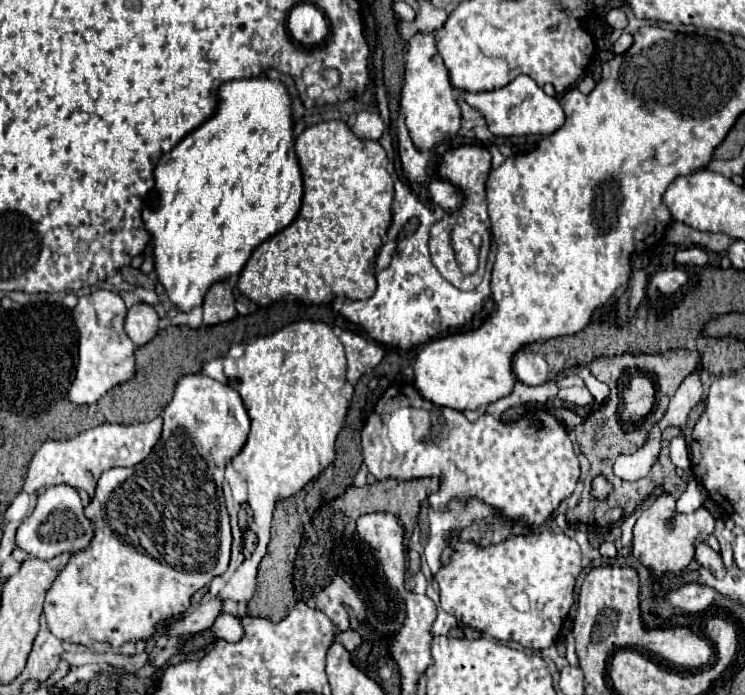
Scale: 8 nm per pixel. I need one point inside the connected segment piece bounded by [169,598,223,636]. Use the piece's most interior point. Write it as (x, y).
(203, 618)

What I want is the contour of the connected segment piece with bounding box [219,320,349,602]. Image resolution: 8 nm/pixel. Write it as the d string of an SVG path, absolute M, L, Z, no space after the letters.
M297 320L297 322L283 326L279 332L275 332L271 336L258 336L248 340L243 356L237 360L226 356L223 358L223 366L225 366L225 378L227 378L229 386L241 394L245 410L251 420L249 438L243 446L243 450L231 461L242 483L230 485L230 487L235 502L240 506L239 526L243 531L248 528L250 519L242 507L244 503L247 503L255 516L259 544L257 544L255 552L251 554L251 558L247 558L235 570L235 574L231 576L227 586L219 592L219 596L223 600L231 598L235 602L247 602L255 592L257 568L259 568L259 562L265 556L267 544L271 540L269 528L271 528L271 516L273 516L275 504L279 500L289 498L289 496L297 494L299 490L303 490L303 486L307 482L311 482L315 476L319 476L335 458L335 440L343 428L343 422L345 422L345 416L349 410L349 400L341 394L341 388L347 380L347 360L345 360L345 352L343 352L339 338L333 334L333 330L325 322Z

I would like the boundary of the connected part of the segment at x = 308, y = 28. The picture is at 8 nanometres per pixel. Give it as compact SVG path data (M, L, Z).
M303 2L291 8L287 16L287 30L293 42L305 48L313 48L313 46L321 46L327 40L329 22L323 10L319 10L309 2Z

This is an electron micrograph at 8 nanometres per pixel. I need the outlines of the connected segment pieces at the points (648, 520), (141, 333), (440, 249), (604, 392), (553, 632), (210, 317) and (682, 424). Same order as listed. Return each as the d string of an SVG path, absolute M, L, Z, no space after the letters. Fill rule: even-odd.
M669 494L659 496L647 510L643 510L643 514L637 518L635 526L633 526L633 558L637 558L645 568L651 570L651 574L655 576L655 580L663 582L665 574L675 574L675 578L679 578L687 566L693 560L695 554L695 542L699 536L703 536L703 540L713 532L713 516L709 514L709 510L699 508L693 514L677 514L675 516L675 500ZM673 518L675 526L673 530L665 528L665 520Z
M139 302L129 308L125 318L125 332L135 346L145 346L159 332L159 316L153 306Z
M451 212L445 220L437 222L431 228L431 240L429 240L431 260L433 260L435 268L441 272L443 278L453 286L459 288L459 290L475 290L481 284L481 278L483 278L483 270L485 270L485 260L487 260L487 252L489 252L491 234L489 234L489 230L483 234L483 246L481 246L481 252L479 252L479 268L477 268L477 272L465 276L461 272L461 268L457 266L455 252L451 248L451 222L455 218L457 218L457 214Z
M587 366L575 368L575 374L577 374L577 376L581 376L581 378L585 380L587 388L589 388L589 392L595 396L597 404L599 404L599 406L603 406L603 404L607 402L607 398L609 398L609 386L607 386L607 384L603 384L603 382L599 382L599 380L591 374L591 370L589 370Z
M537 530L529 536L509 536L491 548L479 548L471 542L453 542L453 556L435 580L441 588L441 608L463 624L501 642L519 642L523 648L549 648L573 606L575 580L581 574L581 550L575 540L563 532Z
M215 282L203 300L203 324L215 326L231 320L235 314L235 298L229 282Z
M695 370L693 374L689 374L681 382L679 390L675 392L675 396L669 402L665 416L673 422L671 426L681 428L681 430L687 428L687 416L701 402L701 394L703 394L703 388L701 388L701 382L699 382L699 370Z

